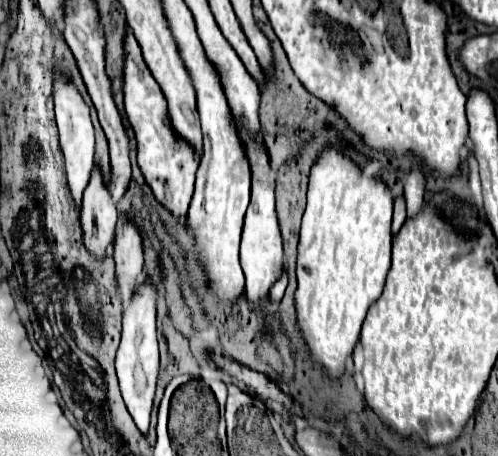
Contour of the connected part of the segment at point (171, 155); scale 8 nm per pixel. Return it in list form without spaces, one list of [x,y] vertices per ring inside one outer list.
[[[129,31],[125,35],[125,111],[129,117],[129,123],[137,137],[137,161],[139,167],[153,189],[153,195],[159,203],[163,203],[169,211],[173,211],[179,217],[187,215],[189,201],[193,195],[193,183],[195,183],[195,171],[199,165],[199,157],[195,157],[195,149],[183,141],[175,129],[171,129],[171,121],[167,121],[167,101],[163,101],[163,93],[159,93],[159,85],[155,85],[155,79],[151,77],[143,57],[139,43],[135,41],[133,33]]]

